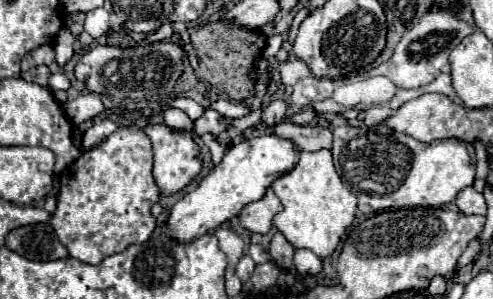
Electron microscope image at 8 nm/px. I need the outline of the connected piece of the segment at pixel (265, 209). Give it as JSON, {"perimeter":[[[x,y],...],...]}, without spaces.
{"perimeter":[[[268,188],[264,198],[260,198],[258,202],[252,202],[248,206],[242,208],[240,212],[240,224],[250,230],[250,232],[258,232],[258,234],[266,234],[272,228],[272,218],[282,210],[282,202],[276,198],[274,190]]]}

